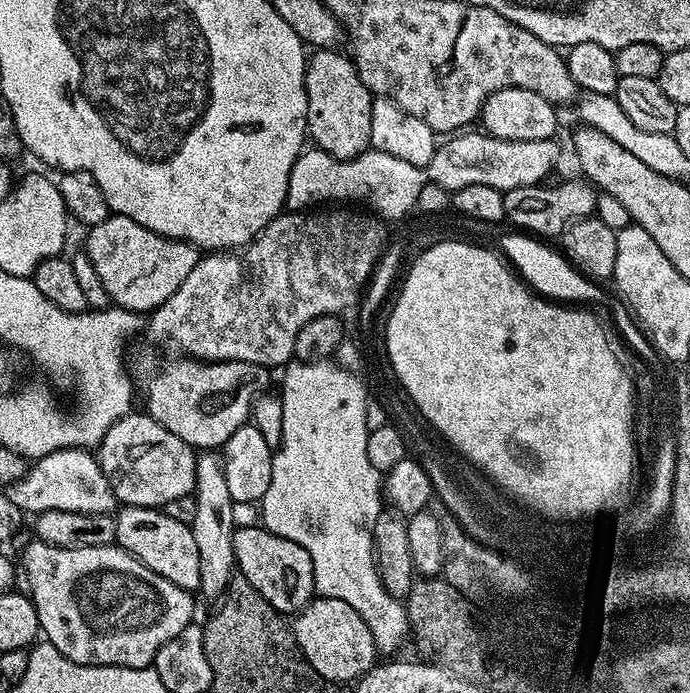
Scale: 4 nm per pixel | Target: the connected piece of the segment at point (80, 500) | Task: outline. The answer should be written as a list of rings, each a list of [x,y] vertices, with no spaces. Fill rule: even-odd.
[[[63,448],[35,461],[28,473],[18,483],[11,485],[10,495],[14,506],[24,514],[46,510],[102,514],[111,513],[118,504],[115,494],[110,490],[110,482],[106,482],[106,474],[102,474],[99,459],[91,451],[82,448]]]

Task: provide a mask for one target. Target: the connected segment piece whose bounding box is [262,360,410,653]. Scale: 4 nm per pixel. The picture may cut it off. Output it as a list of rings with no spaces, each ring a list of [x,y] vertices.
[[[301,360],[283,369],[284,377],[278,389],[282,406],[282,438],[272,458],[270,487],[262,501],[262,524],[269,532],[290,542],[298,542],[314,566],[316,592],[322,596],[339,598],[346,606],[358,610],[358,618],[370,626],[377,649],[392,652],[396,640],[409,635],[408,614],[405,605],[394,599],[382,586],[376,571],[376,558],[372,550],[374,522],[382,511],[382,473],[370,466],[366,458],[368,424],[368,392],[352,372],[332,362]]]

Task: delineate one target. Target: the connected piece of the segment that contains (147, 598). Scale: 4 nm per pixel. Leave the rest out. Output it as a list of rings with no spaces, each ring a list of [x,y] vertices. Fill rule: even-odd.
[[[33,539],[31,543],[24,548],[24,568],[22,564],[22,572],[23,575],[24,572],[28,575],[29,589],[27,588],[27,591],[32,597],[33,604],[36,605],[36,613],[40,619],[40,631],[43,639],[47,643],[53,644],[63,656],[70,658],[70,662],[93,664],[94,666],[118,666],[119,668],[147,668],[155,661],[158,650],[162,650],[162,646],[166,646],[166,642],[170,642],[170,638],[178,638],[178,634],[182,634],[182,630],[186,630],[186,626],[193,623],[193,593],[187,588],[174,586],[174,582],[166,582],[166,578],[162,578],[162,574],[154,574],[154,570],[150,570],[142,562],[135,560],[131,554],[125,552],[119,546],[107,544],[106,546],[59,548],[37,539]]]

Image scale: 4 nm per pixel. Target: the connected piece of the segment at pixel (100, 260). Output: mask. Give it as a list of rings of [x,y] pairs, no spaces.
[[[109,214],[102,222],[91,225],[87,232],[88,241],[82,244],[83,251],[88,253],[90,262],[94,262],[94,270],[98,278],[102,278],[102,286],[106,286],[113,305],[127,312],[150,314],[162,306],[162,302],[186,282],[190,270],[194,270],[201,258],[198,249],[187,240],[159,236],[146,230],[146,226],[138,226],[129,216]]]

